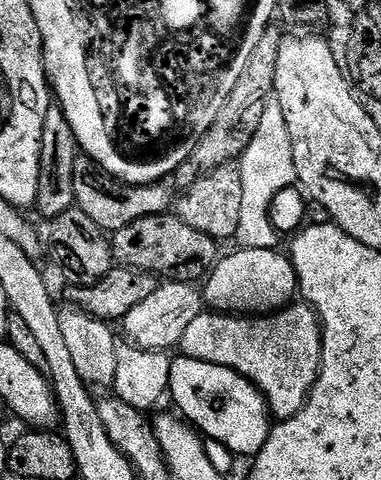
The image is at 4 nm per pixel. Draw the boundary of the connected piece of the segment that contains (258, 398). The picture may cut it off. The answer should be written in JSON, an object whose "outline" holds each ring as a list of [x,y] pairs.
{"outline":[[[177,355],[170,366],[168,391],[180,409],[179,415],[207,439],[222,442],[237,458],[256,457],[266,446],[274,420],[264,393],[259,392],[242,374],[214,362]]]}

